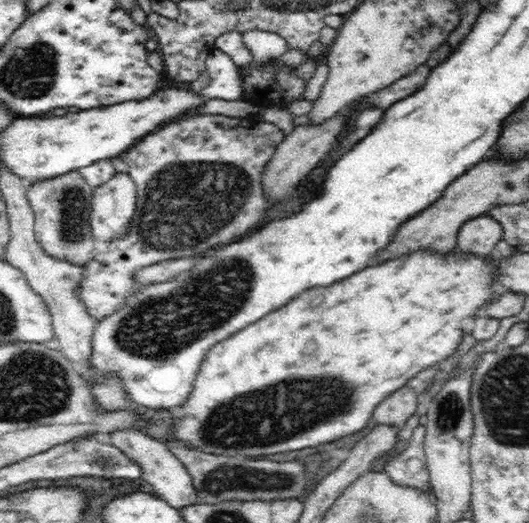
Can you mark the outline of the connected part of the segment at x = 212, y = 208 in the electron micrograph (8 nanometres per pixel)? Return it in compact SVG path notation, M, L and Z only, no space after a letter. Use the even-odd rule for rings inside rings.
M198 114L172 121L146 134L122 153L120 158L128 164L129 175L137 189L137 207L127 233L110 241L106 254L93 256L94 260L85 264L84 278L76 293L89 316L102 320L122 308L124 302L136 293L136 270L169 259L194 256L208 248L238 241L238 238L252 232L268 206L264 200L264 166L285 136L274 124L263 120L246 122L222 114Z

